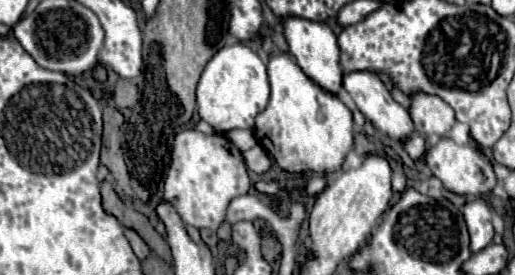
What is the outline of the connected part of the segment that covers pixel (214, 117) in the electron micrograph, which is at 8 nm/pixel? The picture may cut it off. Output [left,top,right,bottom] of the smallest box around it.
[196,42,270,132]

